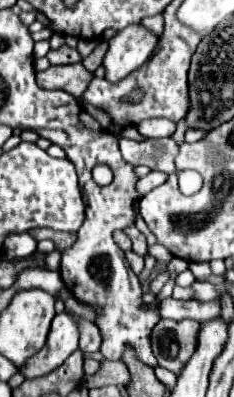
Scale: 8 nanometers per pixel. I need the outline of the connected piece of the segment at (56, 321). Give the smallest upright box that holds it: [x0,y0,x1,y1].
[19,312,79,380]

